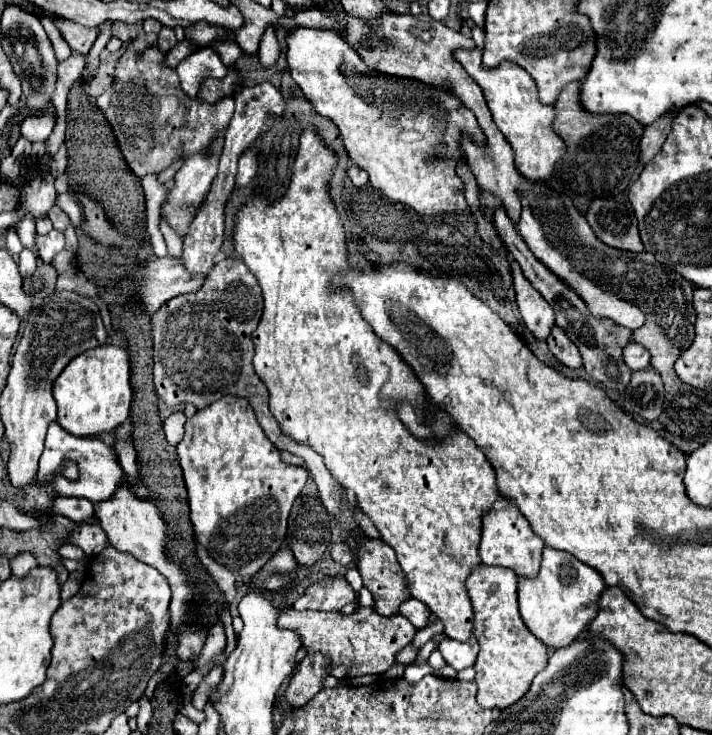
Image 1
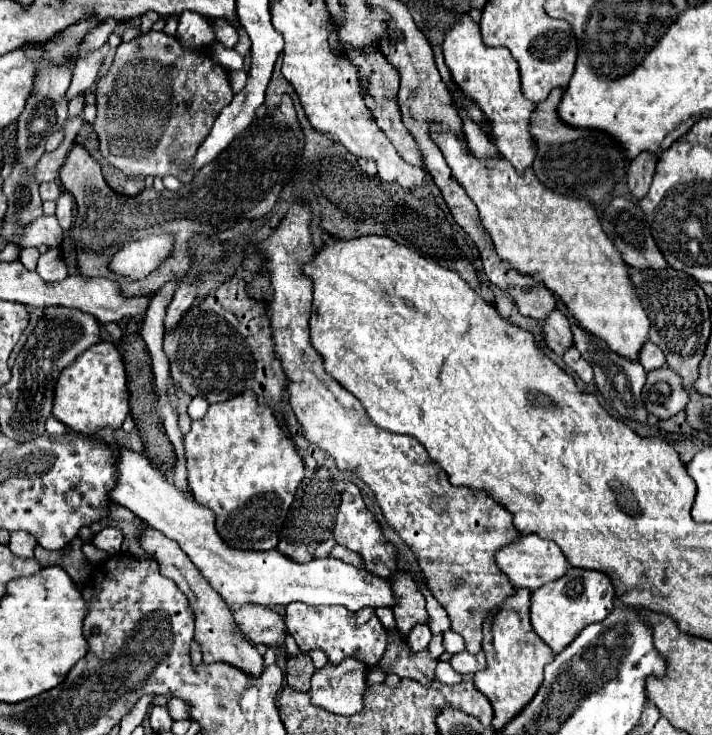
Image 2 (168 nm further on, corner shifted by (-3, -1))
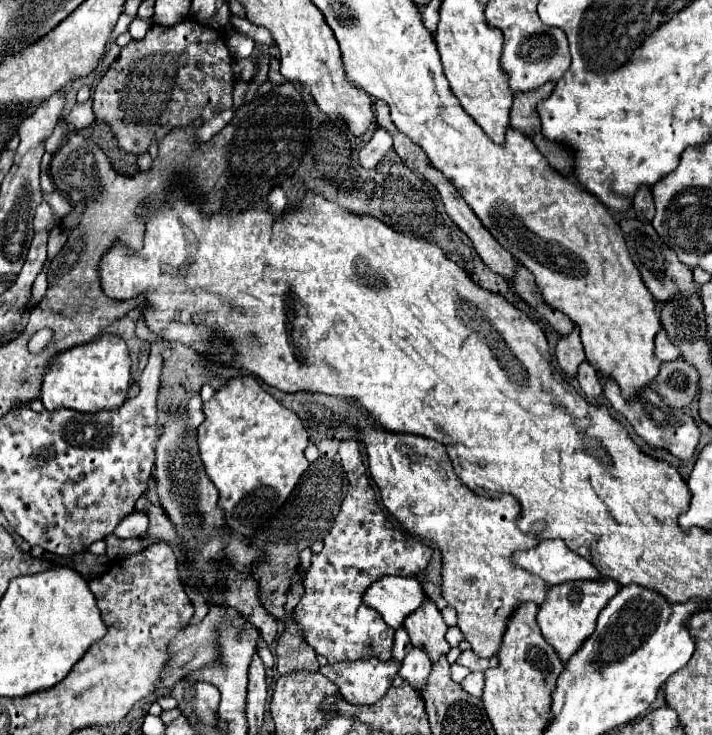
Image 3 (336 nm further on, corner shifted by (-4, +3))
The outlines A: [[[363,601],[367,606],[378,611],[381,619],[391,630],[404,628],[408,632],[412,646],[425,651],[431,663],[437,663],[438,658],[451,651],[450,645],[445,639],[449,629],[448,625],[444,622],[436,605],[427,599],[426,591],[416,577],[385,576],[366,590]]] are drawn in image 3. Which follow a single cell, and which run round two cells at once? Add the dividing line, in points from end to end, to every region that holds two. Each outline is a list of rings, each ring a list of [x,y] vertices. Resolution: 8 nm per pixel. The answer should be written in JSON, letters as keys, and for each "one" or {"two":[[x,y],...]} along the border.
{"A":{"two":[[428,600],[404,621],[403,627]]}}

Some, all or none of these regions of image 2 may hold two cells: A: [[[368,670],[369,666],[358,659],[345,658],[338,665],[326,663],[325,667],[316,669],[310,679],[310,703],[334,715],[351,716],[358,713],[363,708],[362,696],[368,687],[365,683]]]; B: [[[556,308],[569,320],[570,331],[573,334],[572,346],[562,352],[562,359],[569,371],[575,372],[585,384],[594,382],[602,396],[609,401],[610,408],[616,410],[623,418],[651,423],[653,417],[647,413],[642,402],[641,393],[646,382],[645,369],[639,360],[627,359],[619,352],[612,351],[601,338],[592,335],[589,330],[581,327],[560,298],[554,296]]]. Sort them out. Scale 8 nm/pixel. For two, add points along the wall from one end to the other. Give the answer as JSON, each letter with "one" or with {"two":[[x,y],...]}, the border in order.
{"A":"one","B":{"two":[[572,346],[590,365],[594,381]]}}

